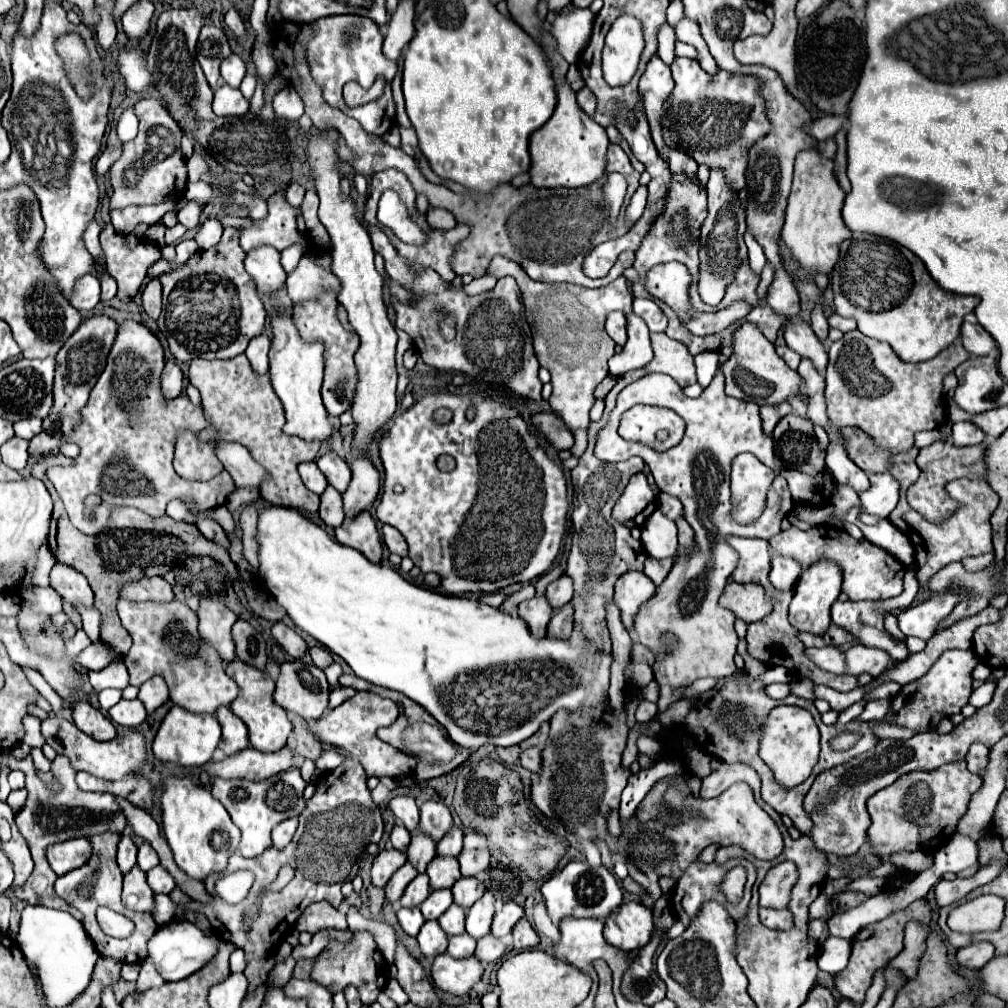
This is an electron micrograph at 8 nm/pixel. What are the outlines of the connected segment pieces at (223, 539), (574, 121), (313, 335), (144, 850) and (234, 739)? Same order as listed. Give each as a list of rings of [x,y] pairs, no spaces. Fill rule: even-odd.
[[[197,514],[197,516],[199,516],[199,520],[197,520],[197,528],[199,528],[199,532],[201,532],[205,538],[209,538],[211,542],[219,544],[221,548],[229,550],[229,542],[227,542],[227,536],[225,536],[223,528],[221,528],[215,520],[211,520],[211,518],[203,518],[201,514]]]
[[[557,80],[557,108],[553,118],[531,136],[531,184],[537,188],[579,188],[599,180],[607,166],[609,138],[605,128],[595,124],[577,104],[569,82]]]
[[[331,292],[319,296],[317,302],[307,302],[303,306],[295,306],[295,310],[293,310],[293,322],[299,330],[299,336],[305,342],[323,342],[323,346],[325,346],[325,352],[323,352],[325,378],[323,378],[321,394],[323,394],[323,404],[325,404],[329,416],[341,416],[343,412],[347,412],[351,408],[353,390],[357,384],[357,368],[355,368],[353,356],[359,348],[359,338],[355,334],[347,332],[339,324],[335,312],[337,312],[337,298]]]
[[[147,842],[141,844],[141,846],[139,846],[139,854],[137,854],[137,866],[139,866],[143,872],[147,872],[147,870],[155,868],[157,864],[159,864],[159,858],[157,858],[155,850],[153,850]]]
[[[221,706],[215,712],[215,716],[223,730],[219,748],[225,752],[225,756],[233,756],[239,750],[245,750],[249,746],[249,738],[247,738],[247,726],[243,726],[243,720],[235,718],[235,714],[227,706]]]

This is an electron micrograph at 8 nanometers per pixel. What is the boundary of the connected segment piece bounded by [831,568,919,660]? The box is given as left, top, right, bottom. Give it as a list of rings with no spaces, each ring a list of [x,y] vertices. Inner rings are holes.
[[[907,568],[905,576],[907,576],[907,582],[903,584],[903,592],[901,592],[899,596],[895,596],[895,598],[887,598],[887,600],[863,600],[863,602],[851,602],[851,600],[839,602],[839,600],[837,600],[837,602],[831,606],[831,620],[833,620],[833,624],[837,624],[837,626],[845,628],[847,632],[851,632],[861,644],[871,646],[871,648],[881,648],[881,650],[885,650],[885,652],[891,654],[891,658],[895,658],[895,660],[905,660],[905,658],[909,658],[909,650],[907,650],[905,642],[895,640],[895,638],[883,628],[883,614],[887,614],[887,612],[897,614],[899,610],[905,610],[907,606],[911,606],[915,594],[917,594],[917,590],[919,590],[919,584],[917,584],[917,578],[915,578],[915,570],[913,570],[913,568]]]

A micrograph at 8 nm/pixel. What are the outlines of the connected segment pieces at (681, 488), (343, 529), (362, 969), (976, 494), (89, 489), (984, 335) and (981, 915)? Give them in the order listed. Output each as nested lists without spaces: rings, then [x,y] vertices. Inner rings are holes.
[[[719,370],[713,382],[703,390],[699,398],[687,398],[681,386],[667,374],[647,374],[641,380],[629,384],[617,398],[617,406],[611,412],[609,422],[597,434],[595,456],[603,462],[621,462],[633,456],[641,456],[651,468],[651,474],[661,492],[667,492],[683,502],[685,520],[695,530],[695,550],[687,558],[679,558],[665,582],[657,588],[655,596],[641,606],[635,618],[635,632],[641,644],[653,650],[657,656],[653,672],[655,680],[661,686],[661,698],[657,702],[659,710],[665,710],[669,704],[677,702],[683,690],[699,678],[725,678],[737,672],[733,656],[737,652],[737,634],[735,634],[735,616],[717,604],[727,578],[735,570],[737,554],[727,546],[725,536],[745,536],[745,538],[763,538],[771,540],[781,532],[781,520],[793,510],[793,498],[787,486],[787,480],[777,474],[767,496],[767,508],[761,518],[753,524],[737,524],[731,518],[731,492],[729,492],[729,474],[731,462],[737,454],[751,452],[765,466],[777,470],[777,458],[773,454],[773,440],[763,434],[759,406],[753,402],[735,400],[725,394],[725,378]],[[635,404],[665,406],[675,410],[685,418],[687,430],[683,440],[667,450],[639,450],[639,442],[627,442],[617,434],[619,420],[623,412]],[[661,634],[675,634],[671,646],[661,644]]]
[[[369,512],[359,514],[359,518],[345,518],[345,522],[339,528],[335,528],[335,538],[343,546],[359,550],[371,562],[375,562],[375,564],[381,562],[383,546],[381,546],[381,538],[379,538],[375,520],[371,518]]]
[[[355,932],[351,942],[333,942],[329,944],[317,958],[311,978],[315,982],[319,982],[321,986],[325,986],[331,994],[337,994],[341,990],[345,990],[345,986],[353,984],[359,990],[361,1002],[363,1004],[371,1004],[377,1000],[381,988],[385,988],[387,980],[389,980],[389,972],[387,972],[387,962],[381,956],[373,936],[369,932]]]
[[[915,462],[911,464],[895,464],[891,474],[899,480],[901,484],[901,498],[899,498],[899,504],[897,508],[891,512],[889,520],[899,528],[903,530],[905,534],[921,534],[921,546],[917,546],[917,552],[915,552],[915,562],[917,562],[917,578],[923,582],[927,580],[931,574],[935,574],[941,564],[949,564],[949,562],[959,562],[961,558],[965,556],[979,556],[979,554],[987,554],[987,552],[993,552],[993,544],[991,544],[991,514],[995,512],[997,504],[999,504],[999,496],[997,492],[991,490],[991,486],[977,478],[977,480],[969,480],[969,478],[959,478],[959,480],[953,480],[947,490],[951,494],[951,498],[955,498],[957,502],[961,502],[961,510],[957,510],[949,522],[943,522],[943,524],[931,524],[927,522],[921,514],[917,514],[905,500],[905,492],[907,488],[917,482],[919,478],[919,468]]]
[[[125,320],[119,324],[119,334],[115,338],[115,344],[107,356],[107,366],[103,374],[99,376],[95,388],[91,390],[89,402],[81,410],[81,422],[67,434],[67,442],[75,442],[81,452],[73,460],[71,466],[51,466],[47,468],[47,478],[53,482],[57,494],[61,496],[65,510],[73,522],[75,528],[79,528],[85,534],[99,534],[103,526],[109,522],[111,508],[113,506],[133,506],[149,516],[163,516],[165,506],[173,500],[191,500],[187,502],[191,510],[205,512],[217,506],[223,506],[229,498],[229,494],[235,490],[233,478],[223,470],[219,476],[215,476],[209,482],[191,482],[183,480],[173,470],[173,450],[175,450],[175,438],[181,430],[203,430],[205,428],[205,416],[203,408],[191,404],[191,400],[181,394],[179,398],[165,402],[163,394],[159,390],[159,376],[165,366],[165,354],[161,342],[151,334],[149,328],[145,328],[139,322]],[[89,494],[99,494],[103,502],[93,508],[91,520],[85,516],[85,498]]]
[[[969,322],[961,326],[961,342],[975,356],[987,356],[997,346],[993,336],[981,324],[969,324]]]
[[[979,896],[967,904],[961,904],[949,914],[949,926],[959,934],[993,932],[1003,922],[1005,900],[999,896]]]

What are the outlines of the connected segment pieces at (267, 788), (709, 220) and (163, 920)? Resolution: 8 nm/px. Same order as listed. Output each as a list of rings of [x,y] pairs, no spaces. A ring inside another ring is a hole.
[[[291,768],[291,770],[279,772],[263,782],[213,778],[211,794],[229,810],[231,820],[241,830],[239,852],[245,858],[253,858],[253,856],[259,856],[263,850],[267,850],[267,846],[271,846],[271,830],[279,822],[301,814],[301,810],[305,808],[305,798],[303,798],[305,786],[307,786],[307,782],[301,778],[299,768]]]
[[[711,170],[711,178],[707,182],[707,218],[703,220],[701,226],[701,236],[699,236],[699,296],[705,304],[717,306],[723,296],[727,286],[735,280],[737,268],[745,262],[747,258],[747,246],[743,242],[745,234],[745,210],[739,202],[733,202],[735,194],[727,190],[723,182],[723,172],[721,170]]]
[[[157,894],[157,896],[155,896],[155,912],[153,912],[155,922],[157,922],[159,926],[163,926],[163,924],[167,924],[167,922],[175,920],[175,918],[177,918],[177,914],[173,912],[175,908],[177,908],[177,906],[171,902],[171,898],[169,898],[169,896]]]

